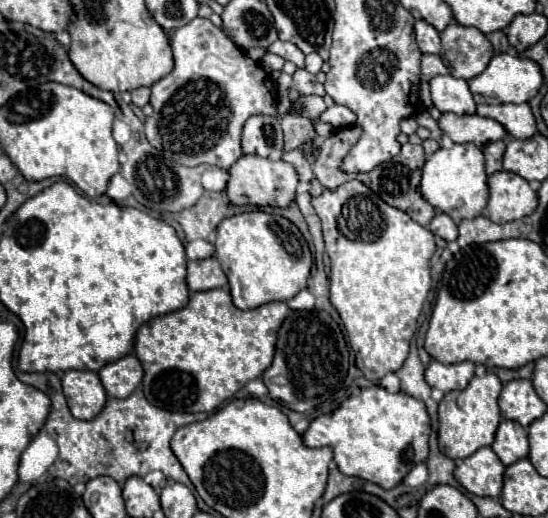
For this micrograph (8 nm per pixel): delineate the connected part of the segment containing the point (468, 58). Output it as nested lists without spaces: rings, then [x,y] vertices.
[[[455,21],[441,33],[441,43],[449,45],[443,47],[441,57],[451,67],[451,75],[467,81],[483,73],[493,57],[493,45],[477,27],[463,27]]]

